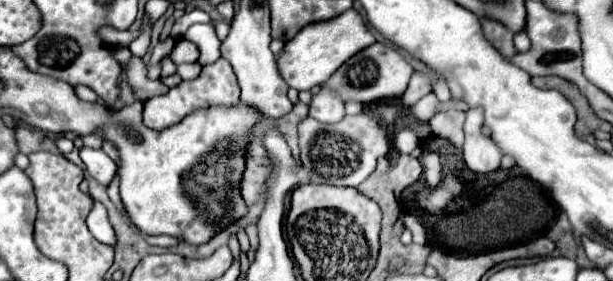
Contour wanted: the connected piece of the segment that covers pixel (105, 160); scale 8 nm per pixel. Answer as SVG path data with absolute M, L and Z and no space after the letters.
M80 149L80 157L90 173L92 179L96 179L100 185L110 185L116 175L116 163L102 151L102 149Z

